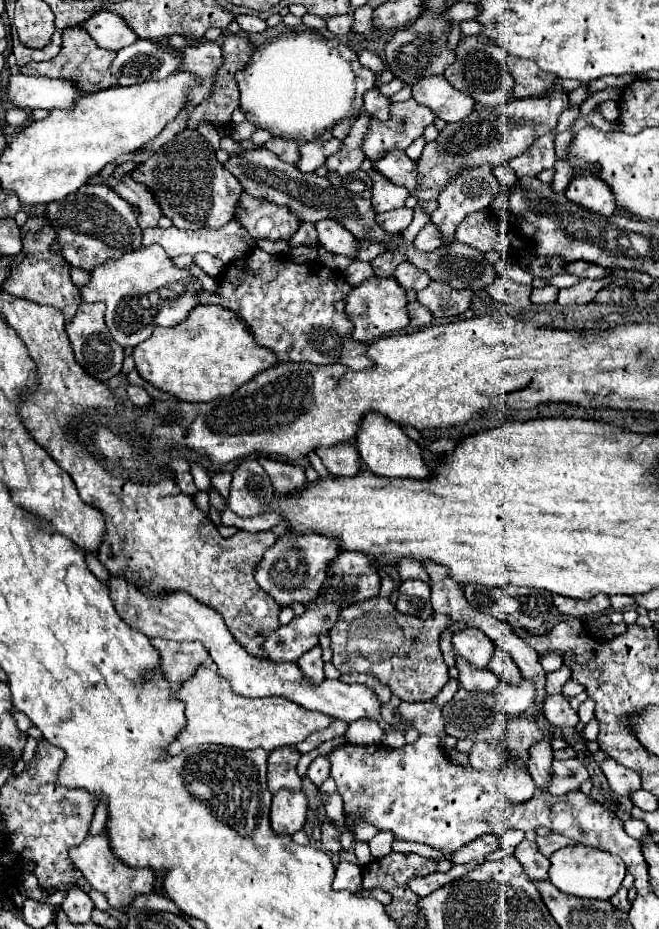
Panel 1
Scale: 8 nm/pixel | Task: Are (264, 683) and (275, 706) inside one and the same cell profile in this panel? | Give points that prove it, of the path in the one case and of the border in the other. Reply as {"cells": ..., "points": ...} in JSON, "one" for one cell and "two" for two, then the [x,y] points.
{"cells":"two","points":[[225,680],[228,680],[233,691],[239,693],[240,696],[253,699],[281,696],[302,705],[305,709],[309,709],[309,711],[315,711]]}

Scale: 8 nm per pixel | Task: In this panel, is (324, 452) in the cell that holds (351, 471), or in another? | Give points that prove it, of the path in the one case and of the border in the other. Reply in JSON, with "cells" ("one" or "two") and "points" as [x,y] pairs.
{"cells":"one","points":[[338,468]]}

